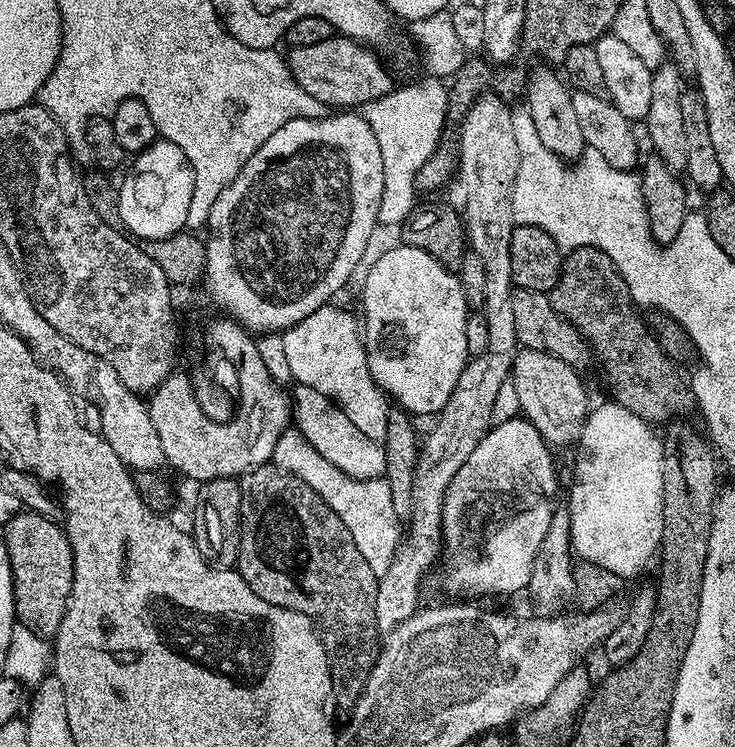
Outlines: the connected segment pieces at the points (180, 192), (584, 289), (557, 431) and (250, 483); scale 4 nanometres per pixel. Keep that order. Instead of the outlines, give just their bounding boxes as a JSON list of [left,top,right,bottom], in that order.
[[116,138,194,242],[550,248,694,426],[510,347,590,446],[235,463,382,714]]

